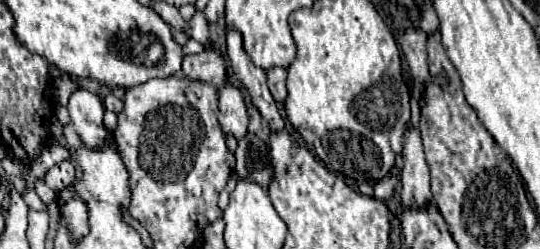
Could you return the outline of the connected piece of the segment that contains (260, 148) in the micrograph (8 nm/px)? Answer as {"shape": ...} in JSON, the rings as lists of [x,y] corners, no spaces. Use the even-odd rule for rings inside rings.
{"shape":[[[248,133],[248,141],[238,143],[236,171],[220,195],[220,207],[224,210],[224,207],[228,205],[228,195],[234,191],[238,181],[246,179],[246,181],[256,183],[266,189],[270,185],[272,177],[274,177],[274,167],[272,167],[272,157],[270,157],[266,141],[262,141],[254,133]]]}

